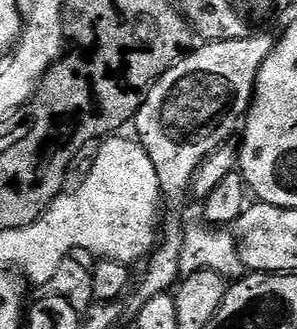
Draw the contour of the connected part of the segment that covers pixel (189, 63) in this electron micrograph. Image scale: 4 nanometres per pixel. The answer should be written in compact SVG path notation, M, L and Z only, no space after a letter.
M268 32L251 34L249 38L226 40L225 42L208 42L201 50L192 55L181 57L161 76L144 98L139 112L134 119L135 137L144 151L150 156L150 162L158 175L160 191L165 199L180 200L188 188L191 189L200 165L219 146L225 145L232 133L237 133L242 119L247 115L256 88L256 73L261 64L270 56L274 45L273 35Z

